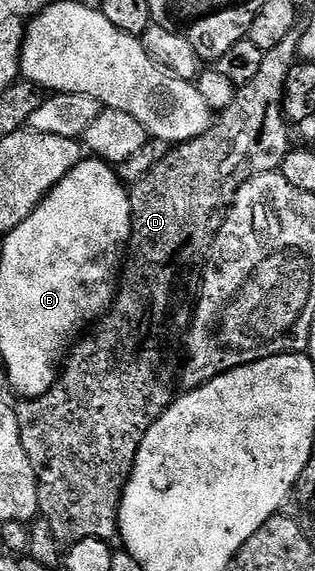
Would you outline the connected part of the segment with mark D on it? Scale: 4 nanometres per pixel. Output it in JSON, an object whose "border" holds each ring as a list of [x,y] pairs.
{"border":[[[284,37],[284,41],[280,41],[280,45],[276,45],[276,49],[265,52],[259,73],[256,74],[256,77],[253,77],[252,81],[248,81],[247,84],[237,88],[232,105],[228,105],[228,109],[217,116],[216,121],[211,123],[210,128],[203,135],[189,139],[186,143],[171,146],[167,150],[164,161],[160,161],[160,165],[156,165],[140,182],[129,188],[130,242],[124,256],[124,266],[120,272],[120,282],[114,296],[114,303],[111,305],[109,312],[93,324],[89,334],[79,338],[73,344],[58,379],[50,386],[48,393],[44,393],[35,399],[19,402],[20,405],[17,404],[20,441],[23,442],[24,452],[27,453],[28,460],[34,466],[35,477],[38,482],[38,509],[41,518],[46,518],[46,523],[50,526],[55,541],[63,543],[63,548],[68,549],[80,541],[88,541],[89,539],[110,541],[118,535],[118,510],[122,504],[122,490],[125,489],[126,483],[130,479],[130,474],[134,468],[134,459],[138,456],[138,450],[148,433],[148,429],[152,429],[152,425],[169,409],[170,404],[176,398],[176,390],[174,391],[174,383],[176,387],[176,367],[174,371],[169,357],[166,356],[166,346],[174,339],[174,331],[170,328],[170,322],[174,319],[174,295],[191,295],[191,297],[194,297],[199,294],[204,274],[203,268],[205,268],[206,261],[210,257],[210,250],[214,247],[216,237],[224,225],[226,212],[234,204],[236,193],[255,175],[275,174],[281,168],[284,157],[291,151],[290,130],[292,130],[292,127],[285,112],[282,111],[282,102],[284,101],[284,83],[288,81],[288,73],[293,69],[295,63],[299,62],[299,59],[298,48],[294,46],[294,39]]]}

